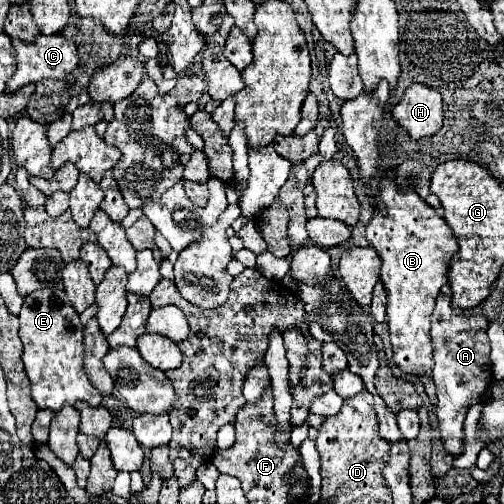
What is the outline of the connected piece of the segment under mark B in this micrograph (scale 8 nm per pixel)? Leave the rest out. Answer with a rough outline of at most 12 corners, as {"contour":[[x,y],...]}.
{"contour":[[382,181],[382,259],[392,359],[432,375],[430,315],[458,253],[416,193]]}

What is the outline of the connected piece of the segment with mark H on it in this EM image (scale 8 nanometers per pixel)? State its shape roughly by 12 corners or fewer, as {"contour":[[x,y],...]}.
{"contour":[[414,83],[392,109],[410,139],[442,129],[442,97]]}

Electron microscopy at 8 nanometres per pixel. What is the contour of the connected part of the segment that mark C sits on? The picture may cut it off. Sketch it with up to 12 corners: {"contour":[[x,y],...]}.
{"contour":[[62,33],[12,41],[18,67],[6,83],[16,91],[40,79],[66,79],[78,65]]}

